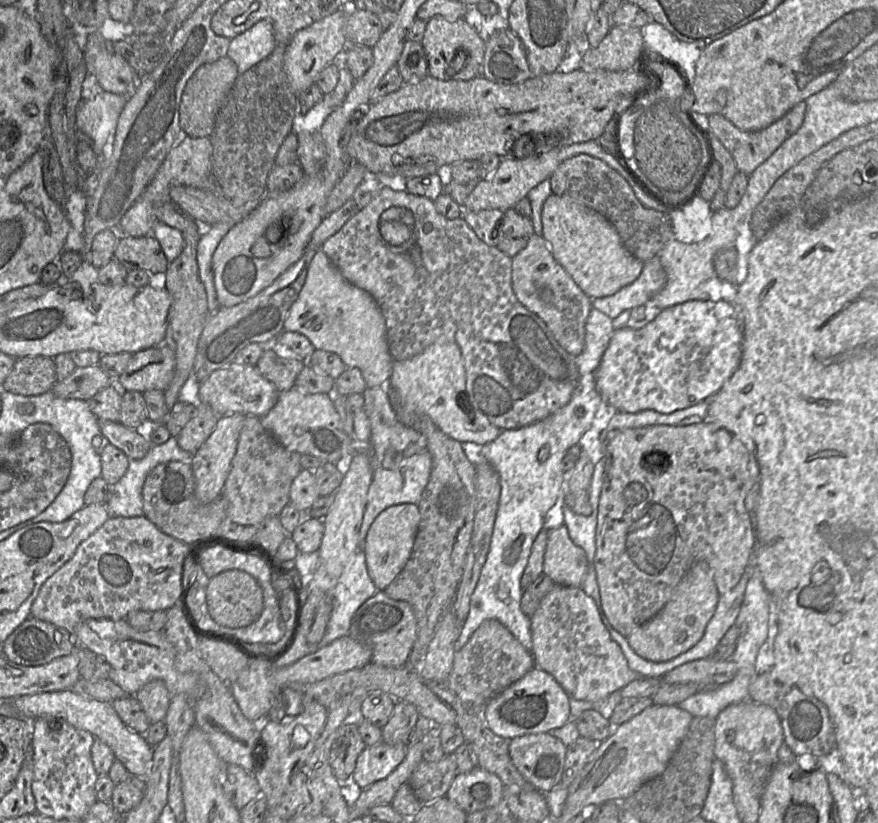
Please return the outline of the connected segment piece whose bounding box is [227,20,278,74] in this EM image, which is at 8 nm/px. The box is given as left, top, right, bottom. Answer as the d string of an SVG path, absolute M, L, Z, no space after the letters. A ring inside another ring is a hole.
M261 20L231 39L227 57L235 62L239 74L242 74L267 58L277 45L271 21Z

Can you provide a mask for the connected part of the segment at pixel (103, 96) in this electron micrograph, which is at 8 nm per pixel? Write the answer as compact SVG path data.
M102 92L92 100L80 100L76 110L77 140L89 143L96 155L101 154L109 134L115 134L119 116L126 105L127 96Z

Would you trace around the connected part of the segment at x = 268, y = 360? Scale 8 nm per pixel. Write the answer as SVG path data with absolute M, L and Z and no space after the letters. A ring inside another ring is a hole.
M265 350L255 367L279 392L294 387L297 375L305 366L304 360L290 355L279 356L273 350Z

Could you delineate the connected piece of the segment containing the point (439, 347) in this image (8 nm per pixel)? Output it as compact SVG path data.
M446 336L439 337L412 358L394 361L385 386L390 389L389 399L398 420L406 426L415 423L418 416L427 415L444 434L464 446L483 446L501 432L480 410L469 404L461 350L453 339Z

